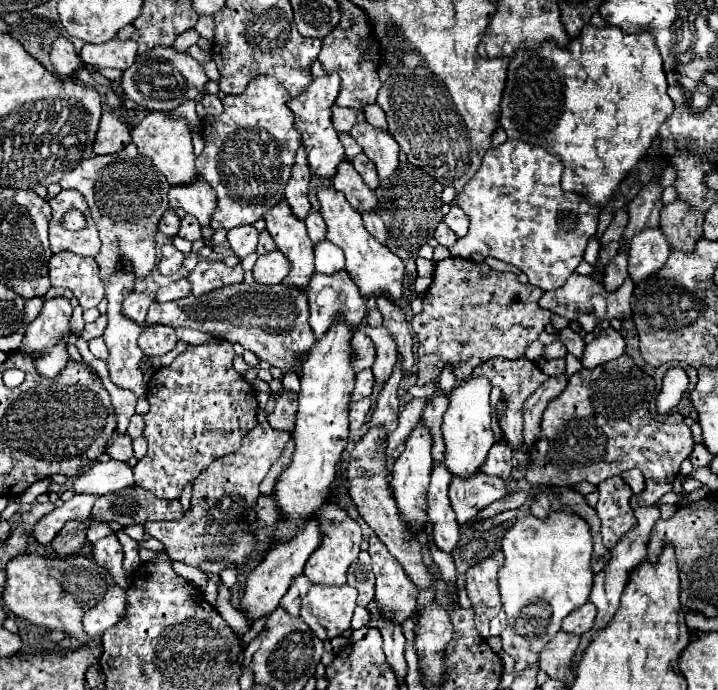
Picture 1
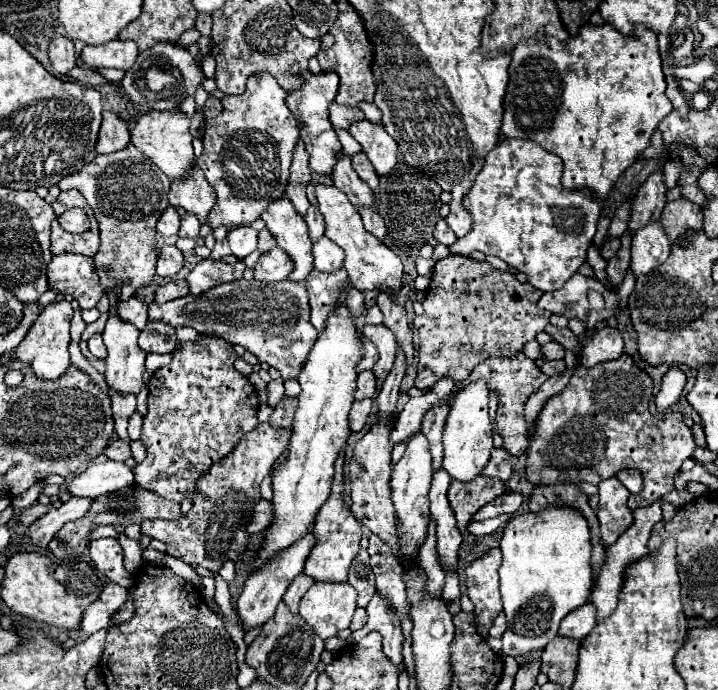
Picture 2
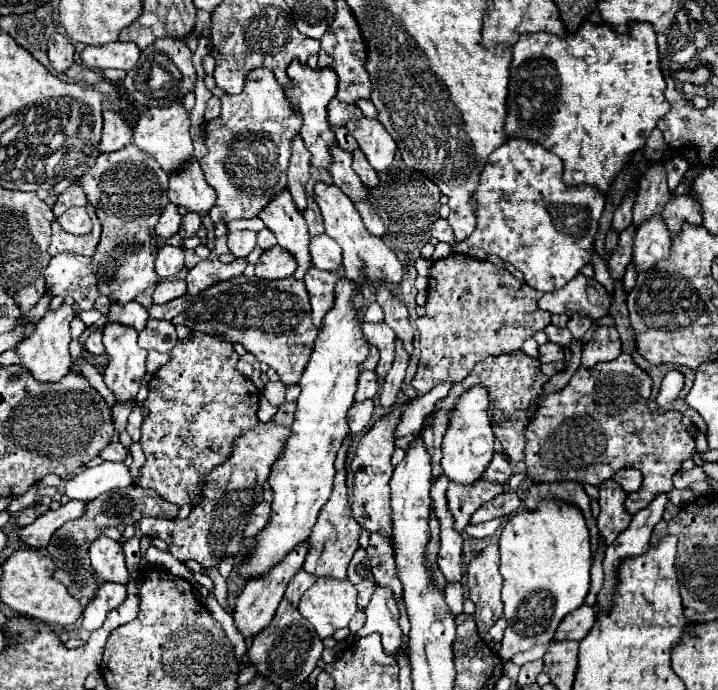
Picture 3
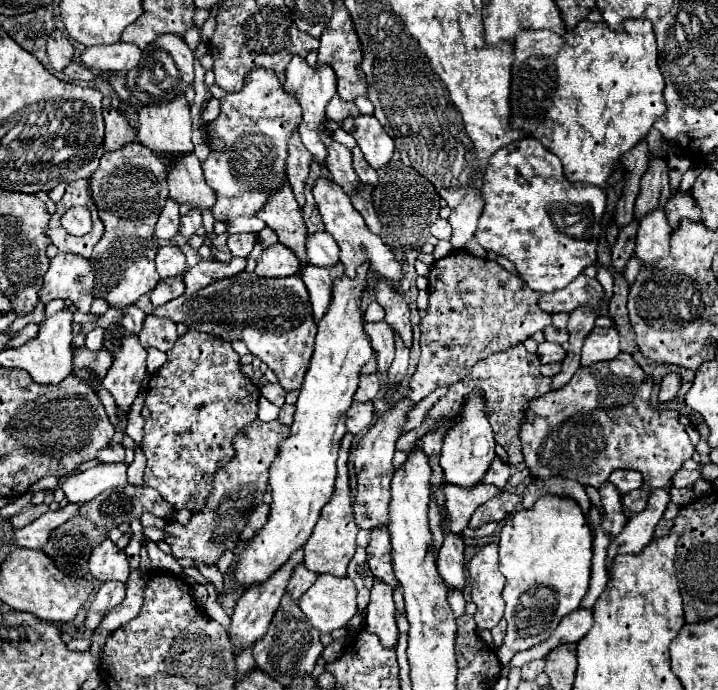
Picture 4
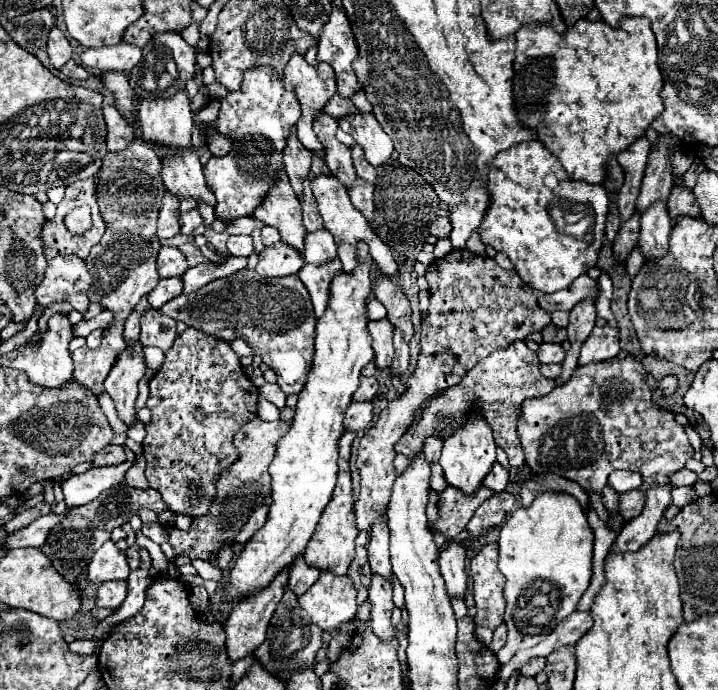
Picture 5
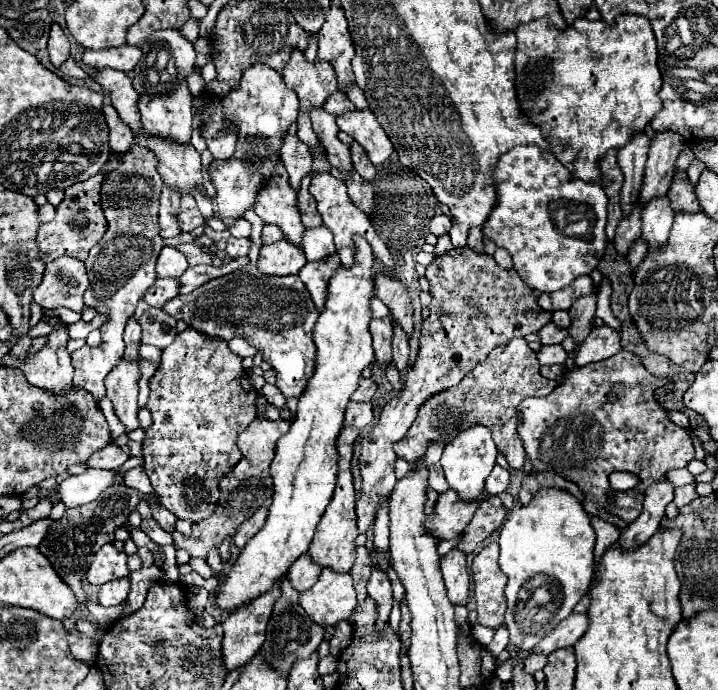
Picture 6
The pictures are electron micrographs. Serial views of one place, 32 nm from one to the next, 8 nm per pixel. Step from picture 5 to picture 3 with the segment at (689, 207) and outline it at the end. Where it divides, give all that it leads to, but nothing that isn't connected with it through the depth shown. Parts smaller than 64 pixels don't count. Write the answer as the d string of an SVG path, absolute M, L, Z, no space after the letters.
M678 196L668 200L668 204L662 210L662 218L670 230L670 236L678 236L682 232L684 224L702 226L702 212L700 204L688 196Z

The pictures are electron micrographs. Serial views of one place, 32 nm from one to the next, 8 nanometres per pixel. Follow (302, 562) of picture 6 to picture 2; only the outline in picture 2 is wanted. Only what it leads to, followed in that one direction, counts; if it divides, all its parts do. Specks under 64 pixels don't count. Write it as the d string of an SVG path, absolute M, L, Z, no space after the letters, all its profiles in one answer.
M300 574L300 576L296 576L296 578L292 580L292 584L288 586L288 590L286 590L284 598L282 598L282 602L288 604L288 610L290 610L290 612L298 612L298 604L300 604L302 596L308 592L308 588L310 588L312 584L314 584L314 580L308 578L306 574Z

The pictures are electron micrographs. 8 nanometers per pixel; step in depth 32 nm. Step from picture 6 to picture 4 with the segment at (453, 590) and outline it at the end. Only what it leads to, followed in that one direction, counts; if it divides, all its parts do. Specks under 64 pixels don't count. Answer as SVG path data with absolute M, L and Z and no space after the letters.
M442 528L444 532L444 544L438 552L436 564L438 572L444 578L448 588L464 588L464 542L454 532L448 532L448 528Z

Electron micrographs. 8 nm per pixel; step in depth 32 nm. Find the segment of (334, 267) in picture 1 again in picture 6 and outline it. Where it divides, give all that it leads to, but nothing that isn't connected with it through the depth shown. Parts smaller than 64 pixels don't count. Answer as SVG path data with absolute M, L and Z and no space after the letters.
M326 226L306 230L304 238L302 238L302 248L304 248L304 256L306 256L308 262L324 260L324 258L328 258L336 252L332 232L328 232Z

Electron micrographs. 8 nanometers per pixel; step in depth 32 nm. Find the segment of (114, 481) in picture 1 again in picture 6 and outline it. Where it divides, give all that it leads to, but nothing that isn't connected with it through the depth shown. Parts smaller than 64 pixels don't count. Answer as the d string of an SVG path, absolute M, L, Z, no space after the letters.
M130 458L128 462L124 462L120 468L116 470L98 470L98 468L90 468L80 476L70 476L60 484L60 494L62 494L62 502L66 504L66 508L76 508L76 506L84 506L92 500L98 498L98 494L102 490L106 490L108 486L114 484L114 480L118 476L122 476L126 470L134 468L138 464L138 458Z

